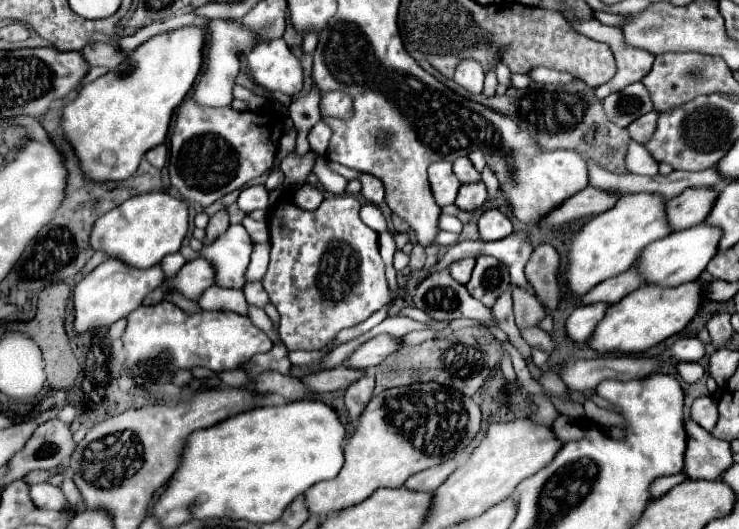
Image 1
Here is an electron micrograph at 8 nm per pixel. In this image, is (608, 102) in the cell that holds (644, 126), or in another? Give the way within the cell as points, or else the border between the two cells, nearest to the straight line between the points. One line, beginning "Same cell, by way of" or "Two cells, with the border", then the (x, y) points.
Two cells, with the border (627, 128), (633, 121), (635, 121), (635, 119), (638, 119), (639, 117), (642, 117), (643, 115), (646, 115), (647, 113), (650, 113), (654, 110)

